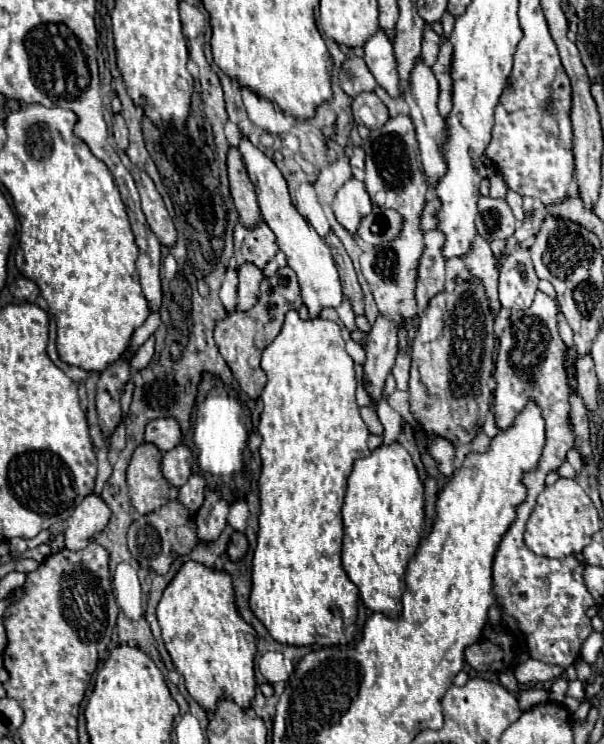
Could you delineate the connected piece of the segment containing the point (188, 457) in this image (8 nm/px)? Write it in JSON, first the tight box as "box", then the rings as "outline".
{"box":[163,445,193,487],"outline":[[[177,445],[173,451],[167,451],[163,455],[163,477],[171,485],[181,487],[191,475],[191,465],[193,465],[191,449],[185,445]]]}

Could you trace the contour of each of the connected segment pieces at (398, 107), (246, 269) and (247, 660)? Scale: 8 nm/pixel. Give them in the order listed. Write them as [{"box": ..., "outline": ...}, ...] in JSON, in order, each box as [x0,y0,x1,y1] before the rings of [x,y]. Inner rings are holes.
[{"box":[375,86,409,118],"outline":[[[380,86],[377,87],[375,93],[387,106],[391,118],[399,114],[409,115],[409,107],[404,99],[391,99],[386,91]]]},{"box":[237,263,263,311],"outline":[[[245,263],[239,269],[239,299],[237,299],[237,311],[249,311],[257,303],[261,279],[263,279],[261,269],[253,267],[251,263]]]},{"box":[157,561,257,711],"outline":[[[187,561],[163,591],[157,619],[175,669],[183,675],[189,695],[205,711],[215,711],[219,699],[231,699],[241,709],[249,709],[255,697],[257,633],[241,619],[225,571]]]}]

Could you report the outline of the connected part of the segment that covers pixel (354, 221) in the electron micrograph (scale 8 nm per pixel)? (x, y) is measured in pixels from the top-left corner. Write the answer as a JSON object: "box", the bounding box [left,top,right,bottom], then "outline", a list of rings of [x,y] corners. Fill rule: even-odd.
{"box":[333,177,373,235],"outline":[[[351,177],[339,191],[333,201],[333,211],[337,221],[351,233],[357,235],[357,227],[361,217],[369,215],[373,209],[369,193],[365,191],[363,181]]]}

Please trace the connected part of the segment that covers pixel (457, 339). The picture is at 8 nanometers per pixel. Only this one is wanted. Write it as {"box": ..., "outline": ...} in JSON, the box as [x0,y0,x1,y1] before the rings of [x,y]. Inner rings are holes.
{"box":[409,279,493,445],"outline":[[[465,279],[453,291],[441,291],[429,301],[413,339],[409,379],[411,413],[421,431],[441,435],[453,445],[471,443],[475,423],[485,421],[491,405],[487,381],[493,373],[493,345],[493,315],[479,279]]]}

